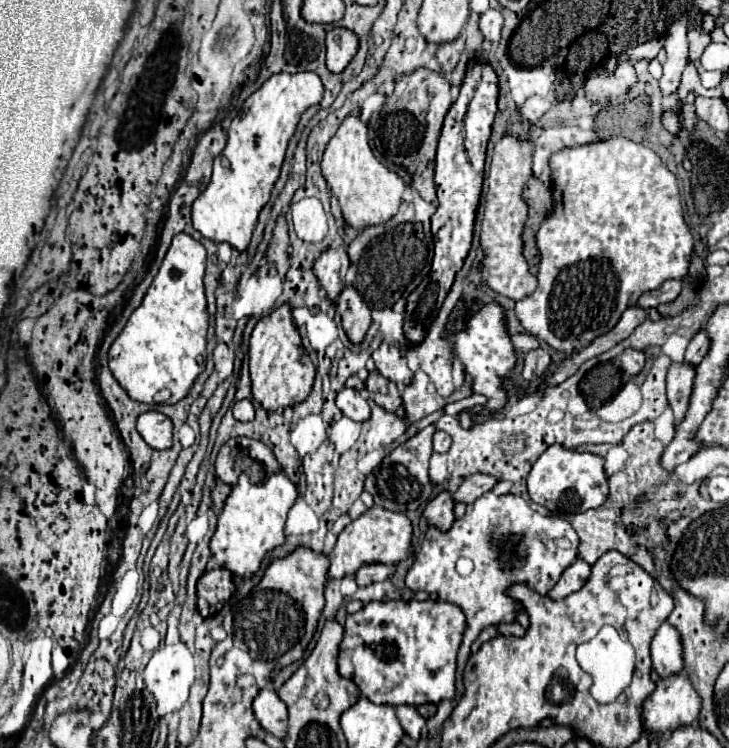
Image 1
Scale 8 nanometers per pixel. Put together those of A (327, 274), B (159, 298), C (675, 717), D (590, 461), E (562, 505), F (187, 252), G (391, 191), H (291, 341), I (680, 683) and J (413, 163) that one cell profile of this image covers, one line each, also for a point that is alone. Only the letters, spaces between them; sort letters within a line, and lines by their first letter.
A
B F
C I
D E
G
H
J

